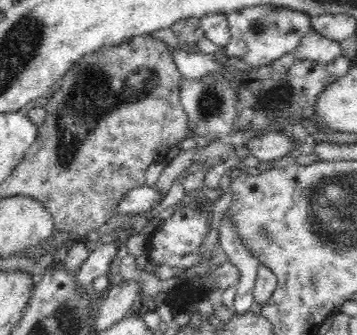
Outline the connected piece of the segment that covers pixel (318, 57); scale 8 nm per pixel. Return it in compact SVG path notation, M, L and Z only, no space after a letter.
M314 29L301 39L295 50L295 60L312 61L321 65L334 63L341 56L340 42L322 36Z

